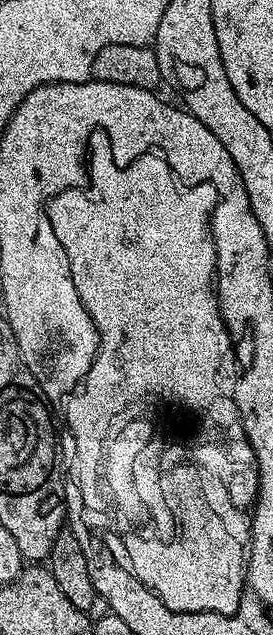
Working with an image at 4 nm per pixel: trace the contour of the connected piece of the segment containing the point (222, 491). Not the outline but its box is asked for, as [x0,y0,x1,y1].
[51,156,257,616]

